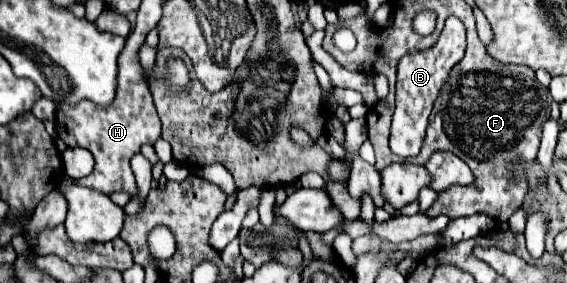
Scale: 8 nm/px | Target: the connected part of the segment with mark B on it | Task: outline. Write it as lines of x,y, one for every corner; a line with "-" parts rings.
447,18
445,28
437,40
437,44
425,52
405,56
399,62
399,72
397,72
397,104
395,104
395,114
393,114
393,124
391,124
391,138
389,146
391,150
401,156
401,158
413,158
419,154
423,138
425,138
425,128
429,122
431,108
447,82
447,76
451,68
463,58
466,49
466,29
461,20
457,18

